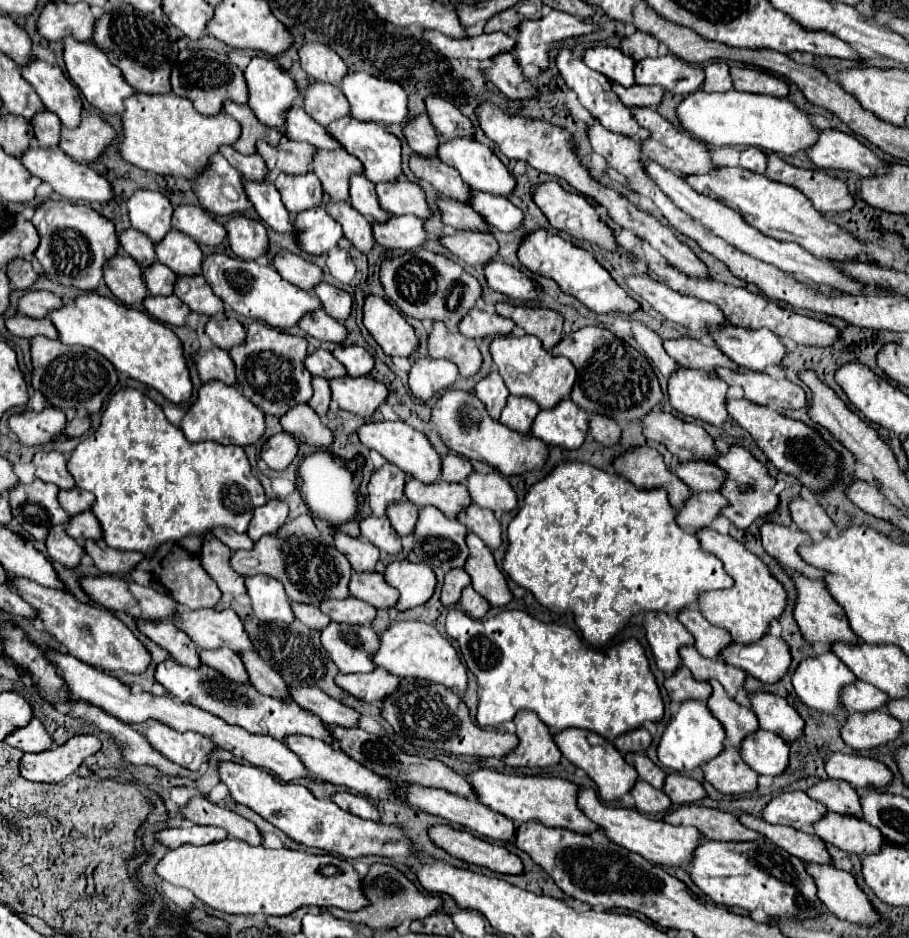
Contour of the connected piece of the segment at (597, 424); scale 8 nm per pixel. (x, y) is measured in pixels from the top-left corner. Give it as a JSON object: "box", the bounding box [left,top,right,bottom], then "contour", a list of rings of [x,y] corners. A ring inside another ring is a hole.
{"box":[590,416,620,446],"contour":[[[592,416],[590,420],[590,434],[604,446],[612,446],[620,442],[620,426],[610,420],[610,418],[600,418],[600,416]]]}

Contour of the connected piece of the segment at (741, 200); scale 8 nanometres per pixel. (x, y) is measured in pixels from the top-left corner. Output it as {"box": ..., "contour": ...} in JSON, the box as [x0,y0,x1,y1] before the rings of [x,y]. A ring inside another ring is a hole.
{"box":[682,166,872,258],"contour":[[[718,166],[716,170],[708,174],[688,174],[682,176],[684,182],[688,182],[696,192],[706,194],[714,200],[724,202],[728,208],[736,210],[744,216],[744,222],[752,228],[760,230],[762,234],[782,240],[782,242],[796,242],[804,250],[808,250],[814,256],[820,258],[872,258],[872,254],[866,252],[866,248],[848,232],[844,232],[834,222],[822,218],[814,206],[810,206],[810,200],[796,190],[794,186],[774,182],[770,178],[764,178],[762,174],[754,174],[744,168],[730,168],[730,166]]]}

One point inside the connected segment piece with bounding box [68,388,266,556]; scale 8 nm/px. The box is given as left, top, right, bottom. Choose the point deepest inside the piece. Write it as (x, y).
(152, 486)

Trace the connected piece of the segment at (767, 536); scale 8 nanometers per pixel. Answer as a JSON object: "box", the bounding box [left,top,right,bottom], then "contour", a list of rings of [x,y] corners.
{"box":[760,524,826,580],"contour":[[[764,524],[760,528],[764,550],[776,558],[780,564],[784,564],[788,570],[798,572],[810,580],[824,580],[826,572],[818,570],[814,566],[808,566],[800,554],[800,544],[812,544],[812,538],[802,530],[792,530],[780,524]]]}

